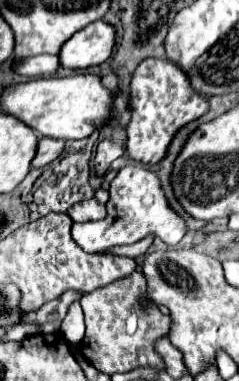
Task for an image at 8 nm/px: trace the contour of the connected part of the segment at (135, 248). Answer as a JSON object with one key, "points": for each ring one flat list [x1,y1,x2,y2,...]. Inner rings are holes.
{"points":[[146,237,134,245,128,245,128,247,116,247,116,249,106,249,106,251,100,251,100,253,112,253,112,255,118,255,118,257,132,257,132,259,138,259,142,255,146,255,148,247,152,245,152,237]]}

